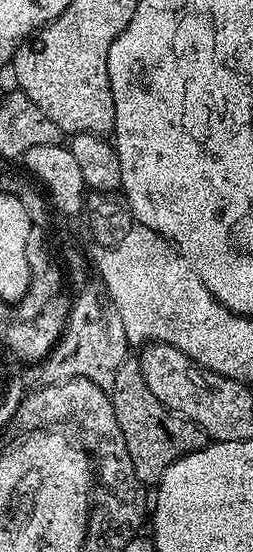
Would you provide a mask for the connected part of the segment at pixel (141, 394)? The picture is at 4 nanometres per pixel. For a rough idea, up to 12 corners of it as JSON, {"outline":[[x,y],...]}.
{"outline":[[137,358],[109,394],[143,486],[206,447],[199,424],[148,390]]}

